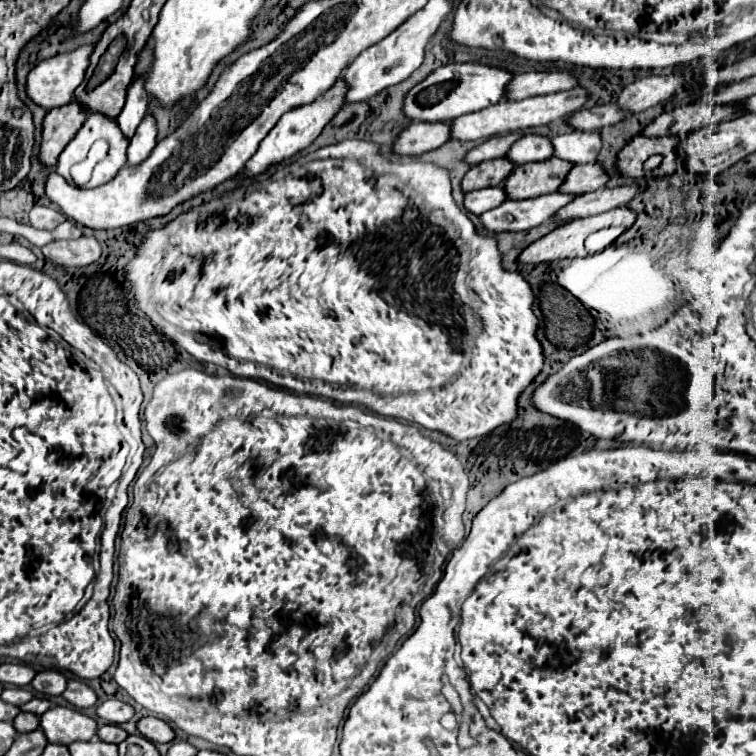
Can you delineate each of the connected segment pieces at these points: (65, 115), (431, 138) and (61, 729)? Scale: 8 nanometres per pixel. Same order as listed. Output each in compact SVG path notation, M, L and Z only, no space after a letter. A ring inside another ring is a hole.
M70 101L58 109L52 109L44 117L44 131L42 131L42 145L40 145L40 159L44 165L56 165L64 147L74 139L78 129L86 121L84 105L78 101Z
M412 123L404 129L394 145L396 153L404 155L420 155L424 151L436 149L452 139L452 129L448 123Z
M52 707L40 717L40 727L50 743L70 745L74 741L90 741L96 735L96 721L72 707Z

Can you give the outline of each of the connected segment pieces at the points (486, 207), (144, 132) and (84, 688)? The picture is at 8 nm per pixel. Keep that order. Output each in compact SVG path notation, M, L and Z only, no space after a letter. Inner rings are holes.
M486 187L486 189L480 189L480 191L470 191L466 193L466 199L464 199L464 205L468 211L476 213L476 215L482 215L484 211L490 211L490 209L496 209L498 205L502 205L504 201L508 199L504 187Z
M146 115L142 123L138 125L134 137L130 139L130 149L128 149L128 163L142 163L152 149L156 147L156 137L158 137L158 127L156 119L152 115Z
M72 679L68 681L68 689L66 693L62 695L68 703L80 707L80 709L86 709L86 707L94 707L98 703L98 695L94 693L92 687L88 687L86 683L78 681L78 679Z

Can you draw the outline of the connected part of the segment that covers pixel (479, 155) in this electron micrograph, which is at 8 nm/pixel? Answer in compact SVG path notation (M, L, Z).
M508 133L508 135L502 135L502 137L492 137L488 139L486 143L478 145L476 149L472 149L468 155L466 155L466 163L470 165L476 165L476 163L482 163L482 161L488 161L488 159L498 159L498 157L506 157L512 143L516 143L518 139L522 139L524 133Z

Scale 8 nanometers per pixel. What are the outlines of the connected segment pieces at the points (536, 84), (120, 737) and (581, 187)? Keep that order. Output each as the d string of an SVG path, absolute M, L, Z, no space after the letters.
M530 71L516 75L510 83L508 99L526 99L534 95L548 95L556 91L568 91L578 85L578 79L566 71Z
M104 725L104 727L98 729L98 737L106 743L116 743L118 745L128 737L128 733L118 725Z
M594 161L594 163L586 163L586 165L574 165L572 171L568 173L566 181L562 183L562 193L590 193L596 191L600 187L604 187L608 183L608 175L604 171L604 167Z

